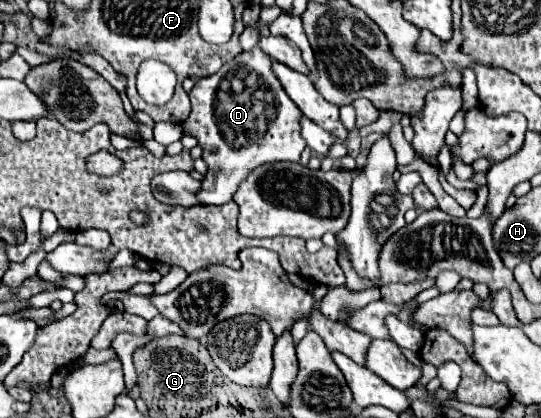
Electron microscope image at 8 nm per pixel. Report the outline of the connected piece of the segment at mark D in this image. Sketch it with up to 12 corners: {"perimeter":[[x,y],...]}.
{"perimeter":[[257,46],[193,90],[201,204],[299,162],[301,110]]}

